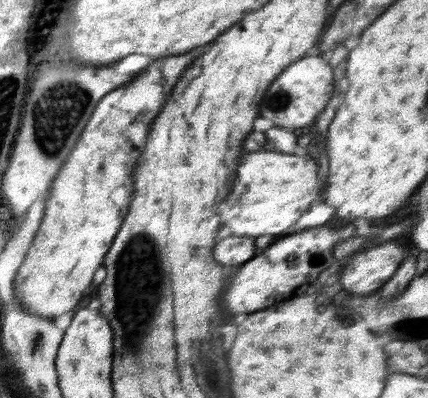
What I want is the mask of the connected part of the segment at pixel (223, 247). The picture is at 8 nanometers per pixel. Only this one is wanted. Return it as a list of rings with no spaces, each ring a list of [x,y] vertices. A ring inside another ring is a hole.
[[[230,235],[214,247],[212,255],[224,267],[244,263],[256,256],[254,255],[254,239],[255,237]]]

